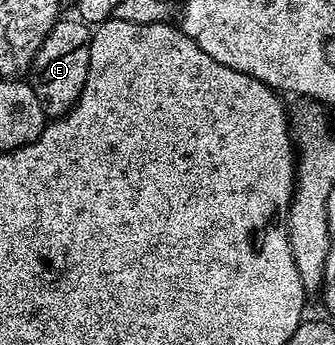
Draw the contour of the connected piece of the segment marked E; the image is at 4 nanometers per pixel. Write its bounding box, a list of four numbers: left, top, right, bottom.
[27,18,91,118]

